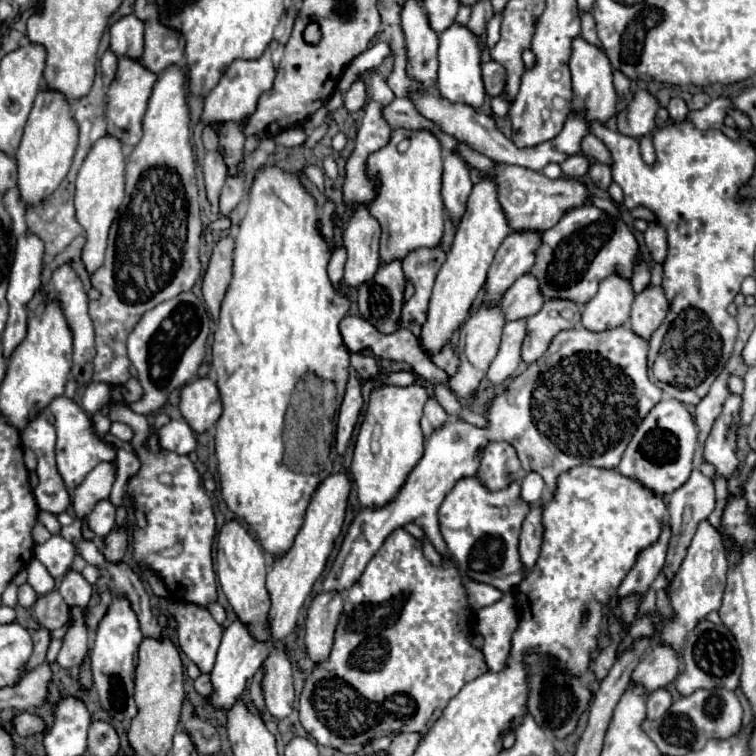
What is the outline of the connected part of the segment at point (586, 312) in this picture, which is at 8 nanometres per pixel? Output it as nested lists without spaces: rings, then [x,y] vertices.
[[[613,273],[599,283],[597,295],[583,305],[581,323],[591,331],[621,327],[629,321],[629,309],[635,299],[631,281]]]

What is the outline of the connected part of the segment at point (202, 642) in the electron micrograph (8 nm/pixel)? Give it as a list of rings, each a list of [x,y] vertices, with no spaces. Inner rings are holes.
[[[169,599],[167,603],[169,613],[177,621],[177,639],[181,651],[199,665],[201,673],[211,673],[219,637],[223,635],[221,625],[215,623],[211,613],[203,605],[173,599]]]

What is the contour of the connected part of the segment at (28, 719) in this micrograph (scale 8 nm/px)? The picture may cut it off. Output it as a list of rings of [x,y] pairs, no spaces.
[[[23,713],[15,717],[15,727],[19,731],[19,735],[33,735],[33,733],[43,733],[45,723],[41,717],[31,715],[31,713]]]

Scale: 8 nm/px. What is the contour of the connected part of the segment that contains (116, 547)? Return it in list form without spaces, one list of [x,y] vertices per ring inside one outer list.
[[[117,527],[105,537],[105,541],[101,545],[101,551],[109,561],[121,561],[125,551],[127,551],[127,545],[129,545],[127,543],[127,529]]]

